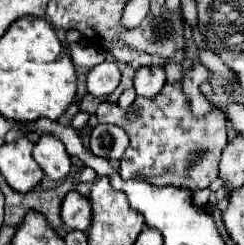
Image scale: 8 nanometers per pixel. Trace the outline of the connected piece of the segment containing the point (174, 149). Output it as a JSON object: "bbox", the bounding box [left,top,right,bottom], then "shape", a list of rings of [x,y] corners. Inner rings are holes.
{"bbox":[95,83,227,191],"shape":[[[167,83],[165,89],[153,97],[137,97],[129,109],[121,109],[115,103],[103,101],[95,113],[99,123],[115,123],[129,135],[129,147],[121,157],[119,173],[123,179],[143,177],[151,183],[165,181],[173,187],[185,187],[189,191],[205,189],[219,177],[221,151],[227,145],[225,113],[213,107],[205,117],[193,117],[189,99],[183,93],[181,83]],[[135,113],[135,121],[127,121],[125,115]]]}

